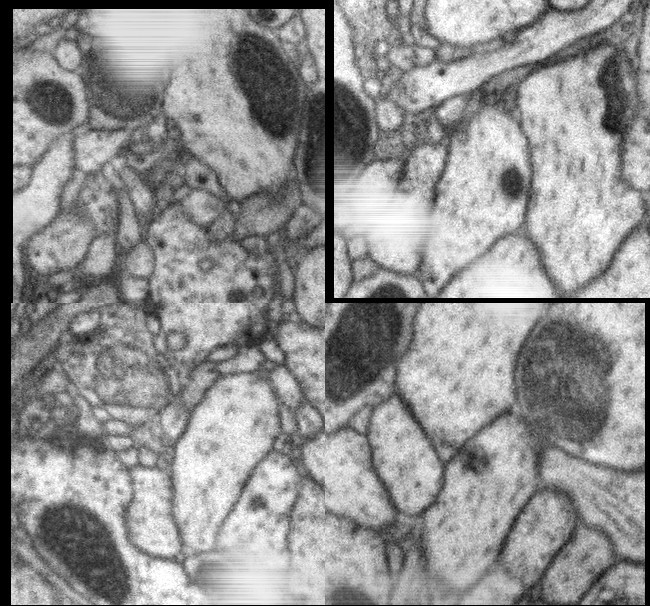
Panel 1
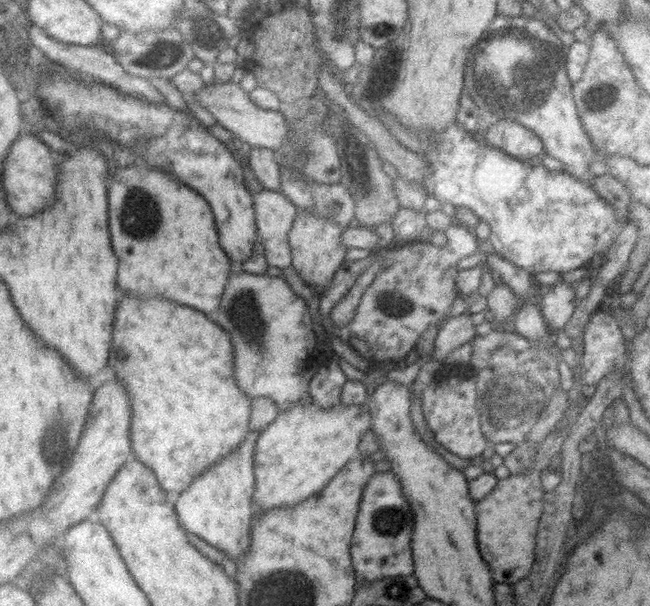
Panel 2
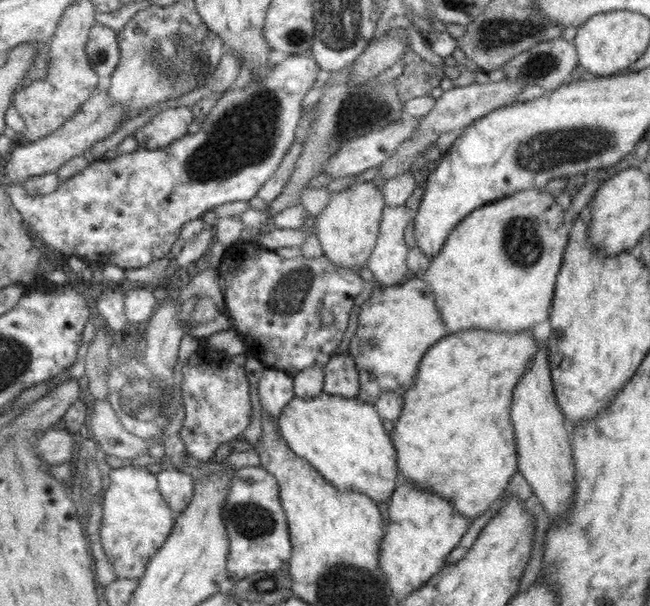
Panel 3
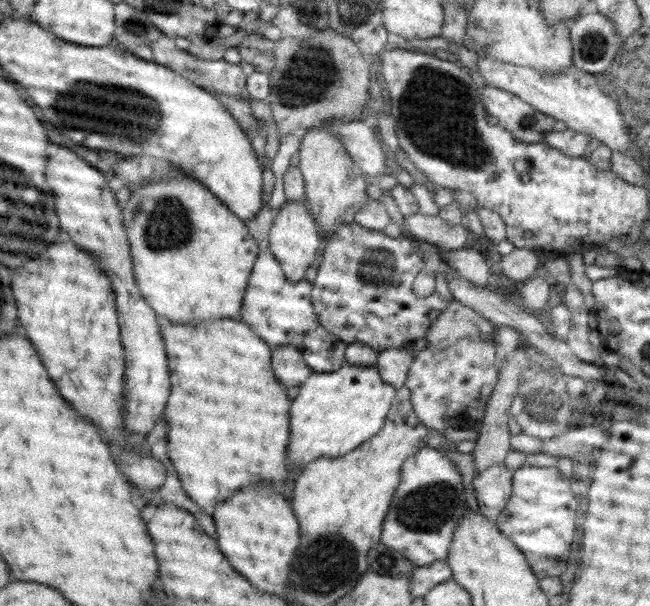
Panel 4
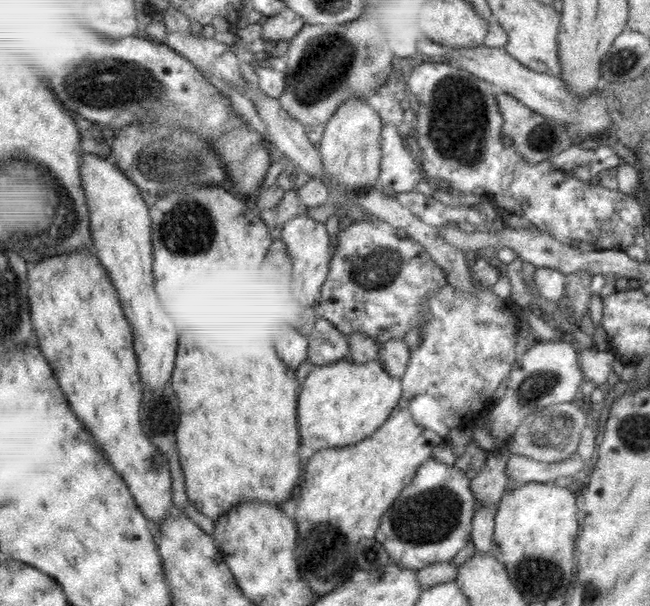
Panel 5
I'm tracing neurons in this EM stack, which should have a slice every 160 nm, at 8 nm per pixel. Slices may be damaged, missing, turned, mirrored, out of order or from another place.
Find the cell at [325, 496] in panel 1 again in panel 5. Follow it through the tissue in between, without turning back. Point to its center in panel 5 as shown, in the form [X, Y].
[341, 405]

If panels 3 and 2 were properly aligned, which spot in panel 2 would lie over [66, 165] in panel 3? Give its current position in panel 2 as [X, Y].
[604, 180]

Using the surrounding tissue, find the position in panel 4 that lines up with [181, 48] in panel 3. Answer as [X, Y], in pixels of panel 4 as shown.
[511, 38]

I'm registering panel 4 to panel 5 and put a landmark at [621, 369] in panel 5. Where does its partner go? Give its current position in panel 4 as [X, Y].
[614, 349]

